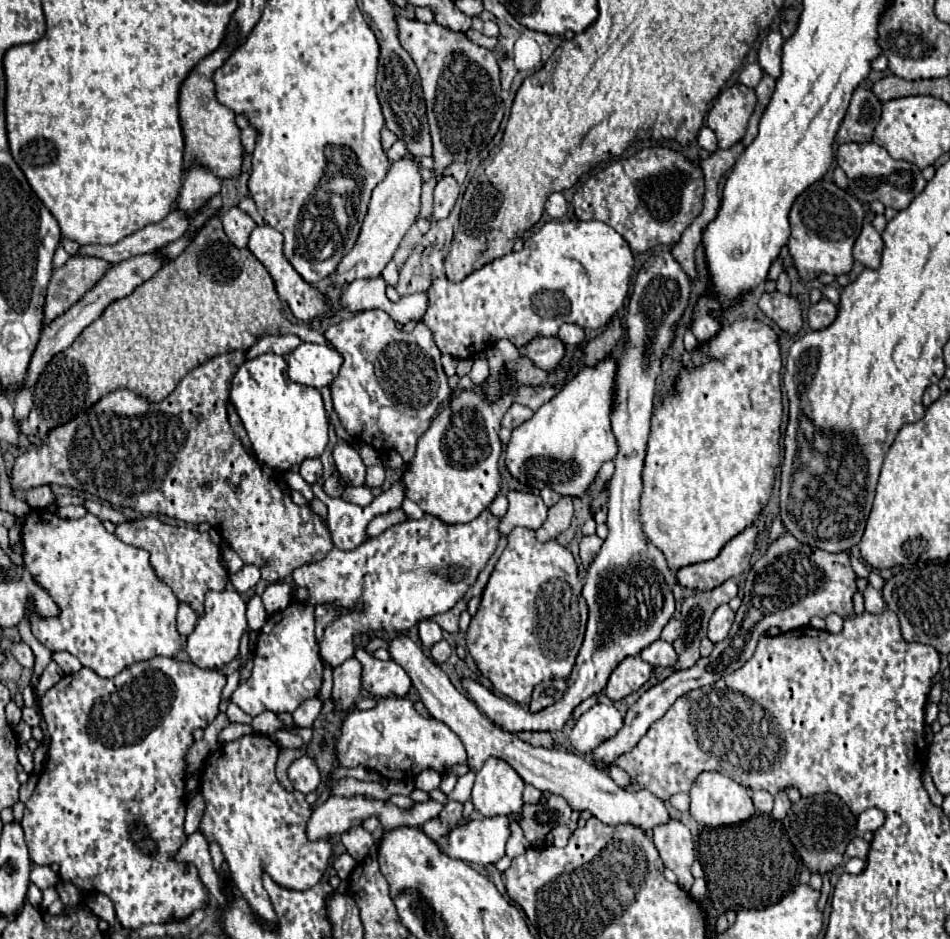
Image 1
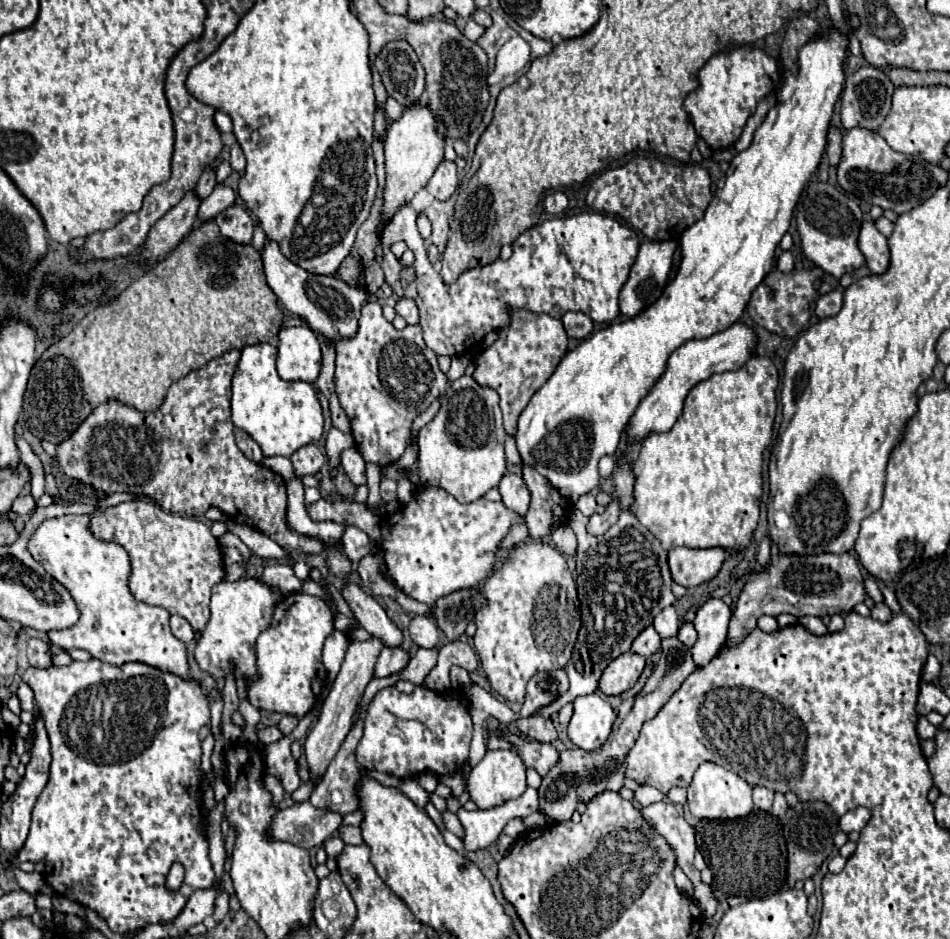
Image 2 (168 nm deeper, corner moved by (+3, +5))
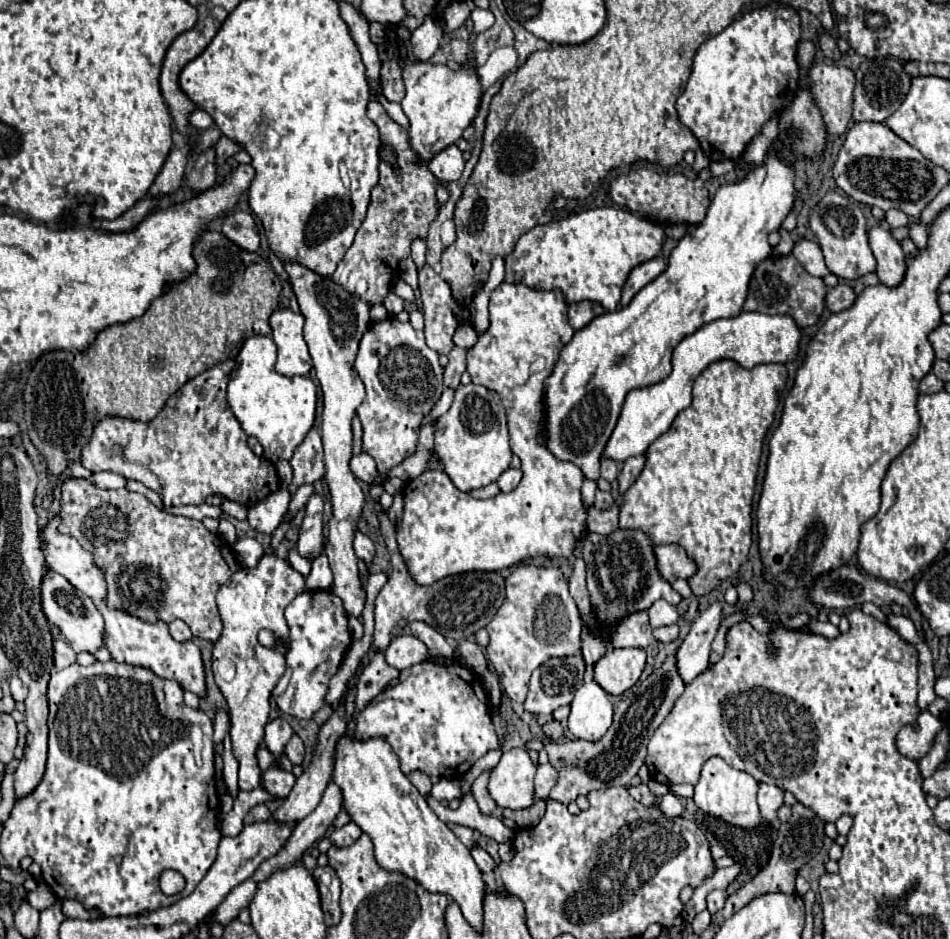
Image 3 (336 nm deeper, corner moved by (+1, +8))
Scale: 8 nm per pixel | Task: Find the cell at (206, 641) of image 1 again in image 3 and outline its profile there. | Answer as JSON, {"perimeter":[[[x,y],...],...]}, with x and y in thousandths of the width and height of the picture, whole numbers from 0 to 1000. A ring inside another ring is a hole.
{"perimeter":[[[280,589],[269,604],[255,606],[244,612],[244,617],[229,629],[229,649],[236,663],[234,678],[225,687],[225,723],[232,732],[242,759],[242,789],[244,804],[251,810],[251,838],[255,842],[265,842],[274,836],[274,817],[269,800],[276,791],[276,781],[282,770],[284,740],[293,723],[301,712],[301,678],[305,674],[299,659],[299,649],[312,636],[312,632],[324,629],[322,614],[316,612],[301,595],[288,589]],[[274,670],[286,672],[297,685],[291,689],[278,689],[272,683]]]}

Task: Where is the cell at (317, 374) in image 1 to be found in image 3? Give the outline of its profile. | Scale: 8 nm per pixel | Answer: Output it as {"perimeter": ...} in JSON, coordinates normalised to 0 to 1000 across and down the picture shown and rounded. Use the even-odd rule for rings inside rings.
{"perimeter":[[[293,329],[284,338],[286,361],[293,367],[291,395],[301,401],[324,399],[328,393],[328,380],[318,357],[320,338],[307,333],[307,329]]]}

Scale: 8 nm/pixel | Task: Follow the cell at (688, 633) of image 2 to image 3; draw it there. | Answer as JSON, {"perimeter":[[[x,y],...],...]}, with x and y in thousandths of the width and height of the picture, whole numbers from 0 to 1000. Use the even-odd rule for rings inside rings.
{"perimeter":[[[699,666],[699,668],[693,668],[688,670],[688,681],[691,683],[697,683],[697,685],[705,685],[714,678],[714,666]]]}

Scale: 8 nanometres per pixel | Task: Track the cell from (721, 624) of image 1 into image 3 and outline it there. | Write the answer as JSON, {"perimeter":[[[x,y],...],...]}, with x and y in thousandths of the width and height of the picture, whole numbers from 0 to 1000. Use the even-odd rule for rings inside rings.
{"perimeter":[[[749,642],[747,649],[737,653],[737,657],[728,663],[724,676],[714,689],[712,710],[720,729],[731,725],[731,721],[735,721],[745,710],[747,687],[756,674],[758,661],[760,661],[760,646],[758,642]]]}

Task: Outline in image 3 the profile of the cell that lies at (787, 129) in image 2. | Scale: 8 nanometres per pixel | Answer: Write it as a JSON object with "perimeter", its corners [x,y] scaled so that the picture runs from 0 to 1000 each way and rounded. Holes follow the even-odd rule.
{"perimeter":[[[821,163],[806,165],[800,178],[787,180],[787,186],[777,195],[762,195],[743,227],[743,233],[735,240],[726,240],[720,255],[707,265],[703,274],[703,284],[678,308],[674,308],[663,325],[629,335],[615,350],[608,350],[600,365],[592,372],[589,382],[575,404],[575,465],[577,478],[594,491],[606,493],[617,510],[627,512],[632,508],[632,485],[646,459],[653,444],[657,423],[663,414],[680,412],[697,406],[707,395],[707,374],[709,370],[735,348],[756,338],[775,338],[781,331],[789,295],[798,282],[804,278],[813,263],[808,259],[808,248],[819,246],[825,231],[836,218],[836,180],[827,176]]]}

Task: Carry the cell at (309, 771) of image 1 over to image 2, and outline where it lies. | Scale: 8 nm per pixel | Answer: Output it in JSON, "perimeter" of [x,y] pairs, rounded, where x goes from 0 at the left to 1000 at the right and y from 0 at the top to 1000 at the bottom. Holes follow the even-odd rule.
{"perimeter":[[[297,786],[280,794],[280,822],[288,824],[305,846],[316,837],[314,809],[307,805],[303,788]]]}

